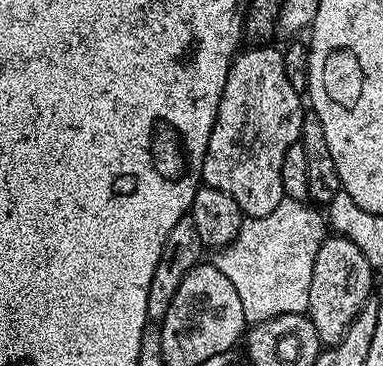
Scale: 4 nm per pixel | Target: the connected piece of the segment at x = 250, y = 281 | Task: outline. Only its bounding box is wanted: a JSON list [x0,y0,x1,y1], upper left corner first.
[216,197,327,322]

